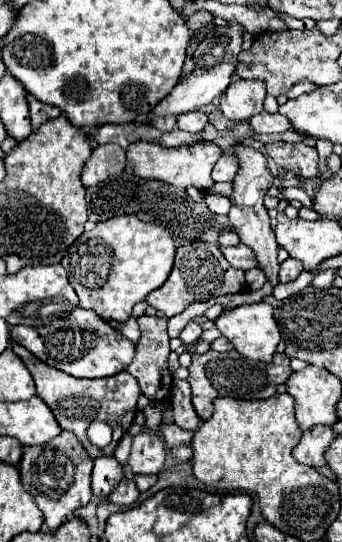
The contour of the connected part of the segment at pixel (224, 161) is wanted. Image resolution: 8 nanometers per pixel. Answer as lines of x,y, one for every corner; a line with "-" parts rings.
222,154
212,170
212,180
214,182
232,182
234,176
238,172
238,164
236,160
232,160
230,154

